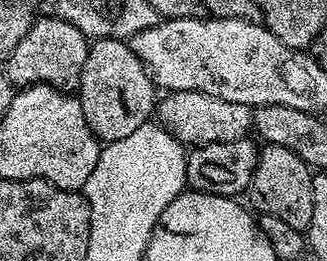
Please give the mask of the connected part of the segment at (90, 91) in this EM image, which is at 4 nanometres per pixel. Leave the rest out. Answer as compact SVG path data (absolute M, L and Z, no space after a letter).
M98 39L89 46L88 56L82 65L80 82L78 84L78 98L82 105L82 113L86 113L86 123L90 125L96 138L104 143L122 141L122 137L130 137L138 125L149 122L157 110L158 88L152 82L149 68L132 52L131 46L123 39Z

